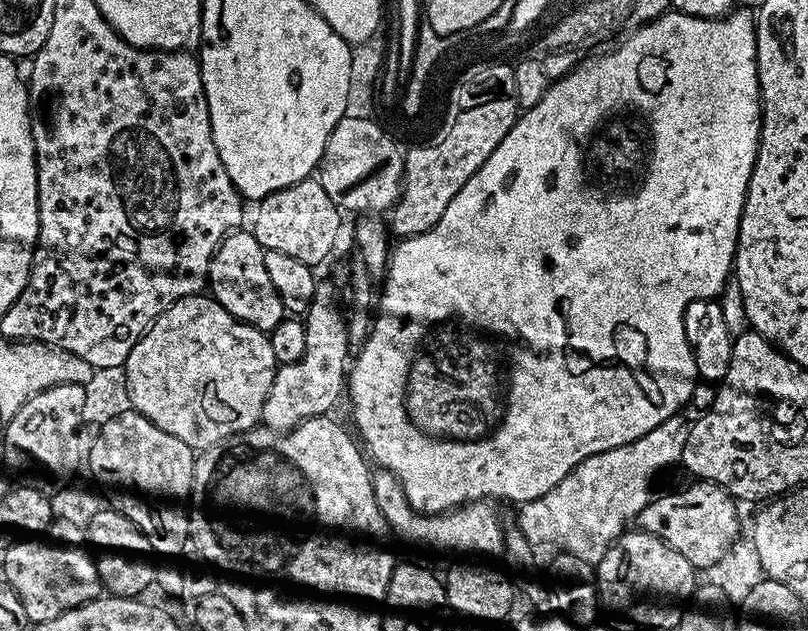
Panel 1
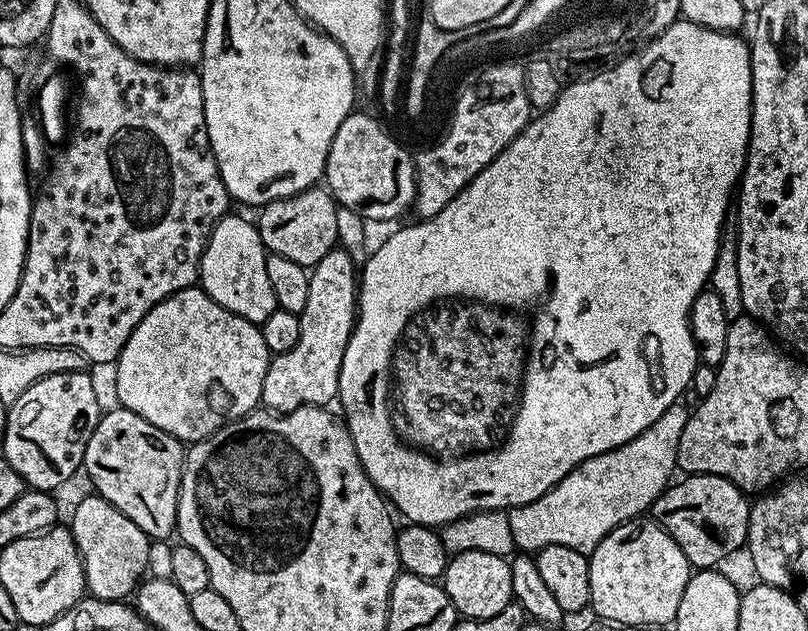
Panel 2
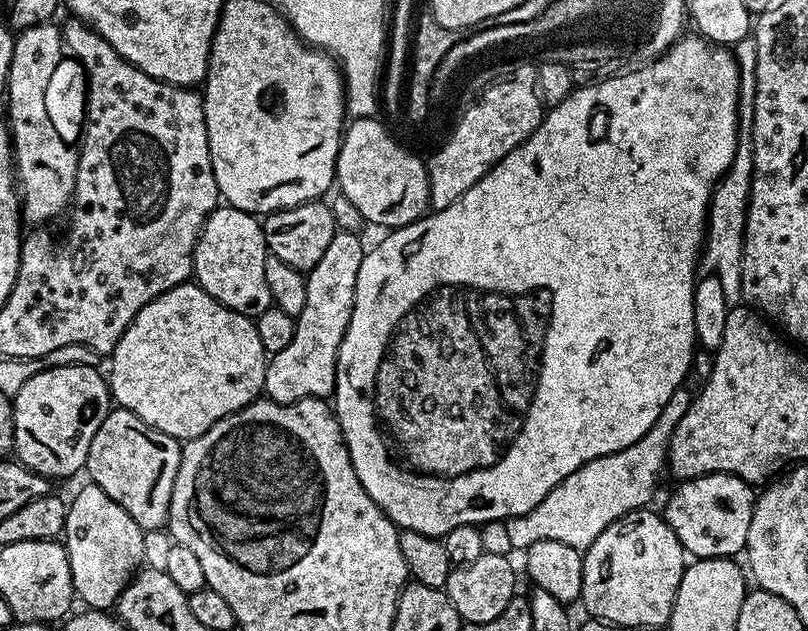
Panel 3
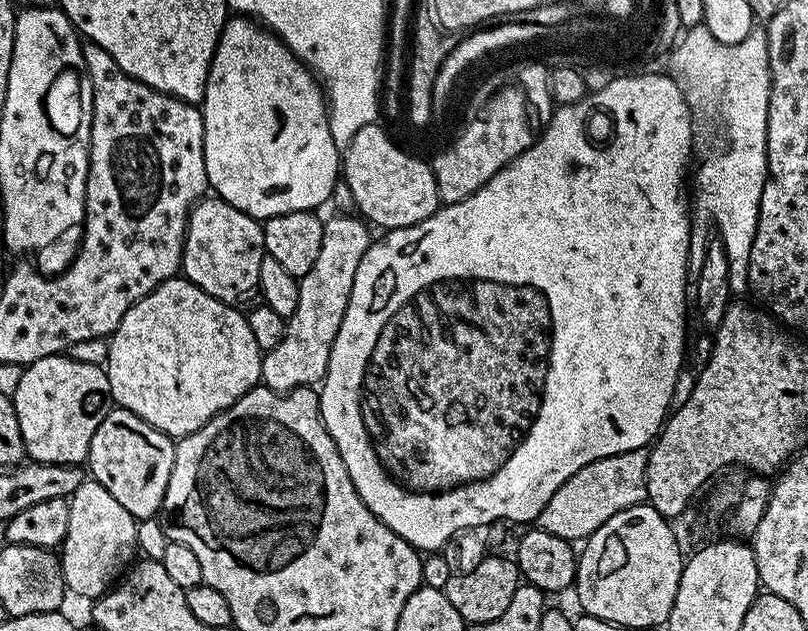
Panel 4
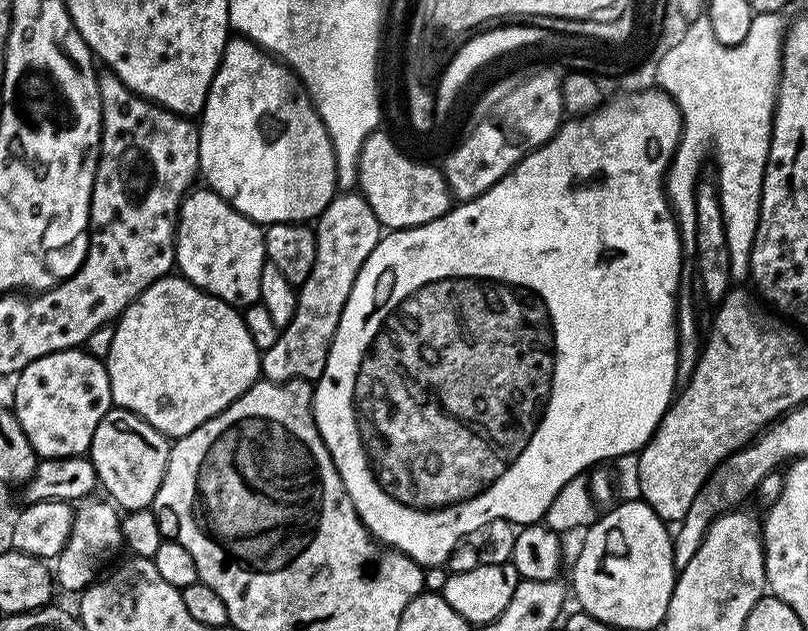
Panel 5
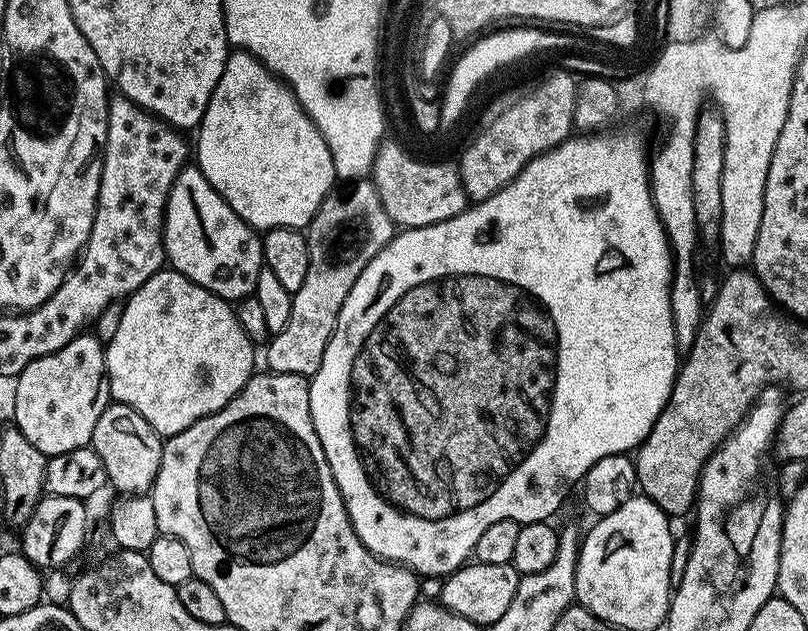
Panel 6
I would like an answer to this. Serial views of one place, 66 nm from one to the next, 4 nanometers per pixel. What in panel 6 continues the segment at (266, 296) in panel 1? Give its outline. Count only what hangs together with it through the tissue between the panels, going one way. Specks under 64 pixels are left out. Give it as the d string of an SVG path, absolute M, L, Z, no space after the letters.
M185 166L176 175L174 186L164 207L164 254L175 271L193 280L198 286L210 290L218 298L239 302L255 293L258 274L264 269L264 242L261 233L251 228L225 200L216 193L214 186L198 166Z

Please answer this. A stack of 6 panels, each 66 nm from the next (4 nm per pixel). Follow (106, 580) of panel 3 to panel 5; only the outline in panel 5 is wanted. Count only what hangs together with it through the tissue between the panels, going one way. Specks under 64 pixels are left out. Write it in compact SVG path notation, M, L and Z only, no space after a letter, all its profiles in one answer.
M89 498L75 509L76 522L72 525L72 536L54 560L55 583L59 587L61 584L66 591L73 594L79 594L95 584L101 575L100 567L124 544L124 534L120 525L122 516L117 505L107 499L96 499Z

